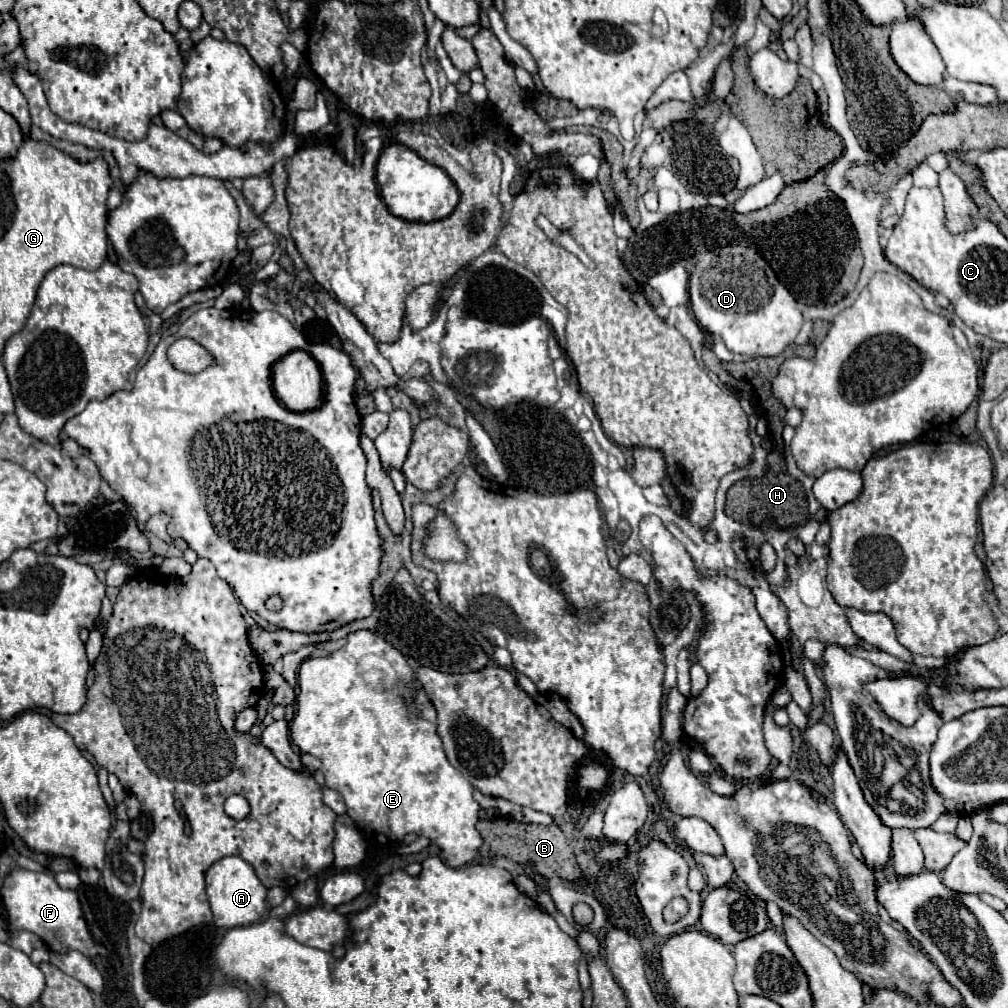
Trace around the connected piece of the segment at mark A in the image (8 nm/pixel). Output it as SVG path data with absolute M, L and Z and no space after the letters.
M226 856L214 862L206 872L206 894L214 914L214 924L218 928L248 926L260 920L266 908L266 888L256 878L256 872L238 856Z

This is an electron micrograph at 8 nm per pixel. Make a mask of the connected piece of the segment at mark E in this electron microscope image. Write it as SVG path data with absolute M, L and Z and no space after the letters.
M356 630L346 638L344 648L322 658L308 658L300 666L300 696L296 698L298 708L290 726L294 744L300 752L322 760L320 770L326 786L342 794L348 816L366 838L382 836L396 842L414 832L438 846L450 866L472 862L482 846L482 836L476 830L480 804L472 798L470 782L446 760L442 740L436 734L436 710L416 682L406 656L370 630Z

